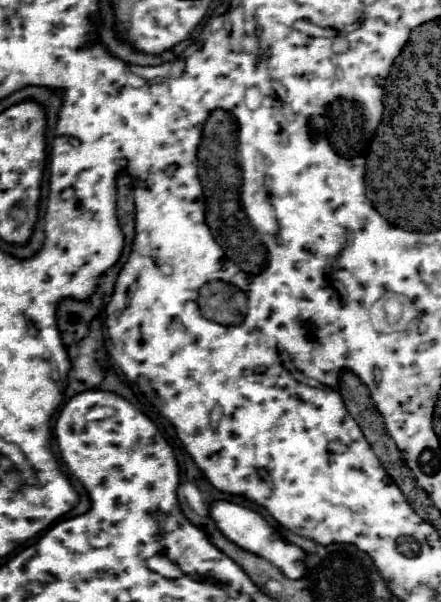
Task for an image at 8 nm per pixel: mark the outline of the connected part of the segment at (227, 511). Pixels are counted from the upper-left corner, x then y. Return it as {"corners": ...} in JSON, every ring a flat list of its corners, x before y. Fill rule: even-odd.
{"corners":[[216,501,210,507,210,517,216,521,218,529,236,545,240,545,246,551,252,551,264,559,268,559,272,565,276,565,286,577,290,579,300,579,300,573,304,573,304,553,300,553,300,549,296,549,296,545,284,545,284,541,280,541,280,537,276,537,276,531,262,519,260,513,246,509,238,503,230,503,230,501]]}

